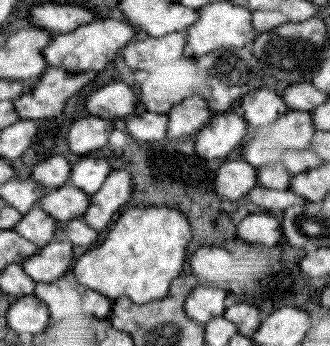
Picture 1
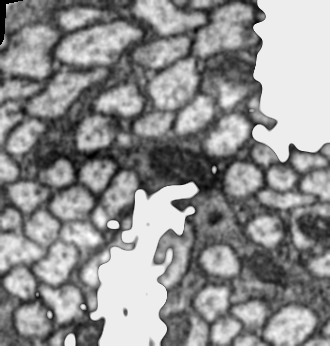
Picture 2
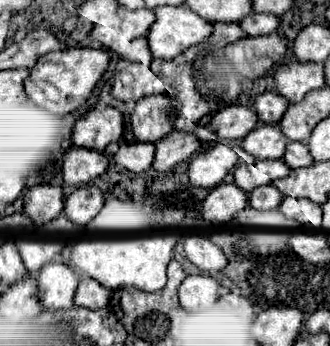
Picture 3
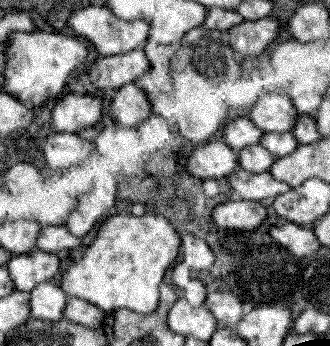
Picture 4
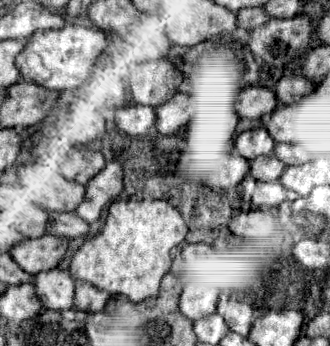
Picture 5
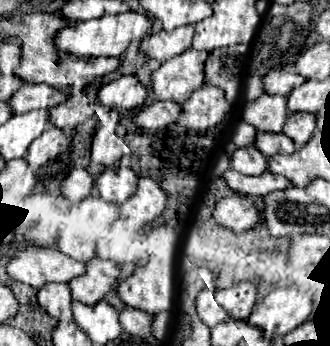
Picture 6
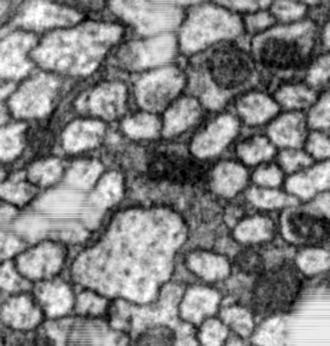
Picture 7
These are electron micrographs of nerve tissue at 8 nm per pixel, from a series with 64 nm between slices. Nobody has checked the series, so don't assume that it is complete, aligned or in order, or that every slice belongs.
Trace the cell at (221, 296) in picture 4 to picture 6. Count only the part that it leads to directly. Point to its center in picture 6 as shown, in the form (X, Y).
(240, 300)

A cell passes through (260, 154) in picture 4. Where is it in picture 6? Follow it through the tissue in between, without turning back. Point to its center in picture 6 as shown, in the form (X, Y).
(250, 161)

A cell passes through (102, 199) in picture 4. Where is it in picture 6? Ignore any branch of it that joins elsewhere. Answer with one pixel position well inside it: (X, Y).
(148, 206)

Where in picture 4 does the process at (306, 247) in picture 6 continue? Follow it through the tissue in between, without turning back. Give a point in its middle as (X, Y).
(302, 243)

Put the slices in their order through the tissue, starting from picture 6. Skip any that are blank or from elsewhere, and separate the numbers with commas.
6, 2, 1, 7, 5, 3, 4

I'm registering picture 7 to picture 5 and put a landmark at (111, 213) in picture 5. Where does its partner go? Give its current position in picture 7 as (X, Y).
(107, 219)

